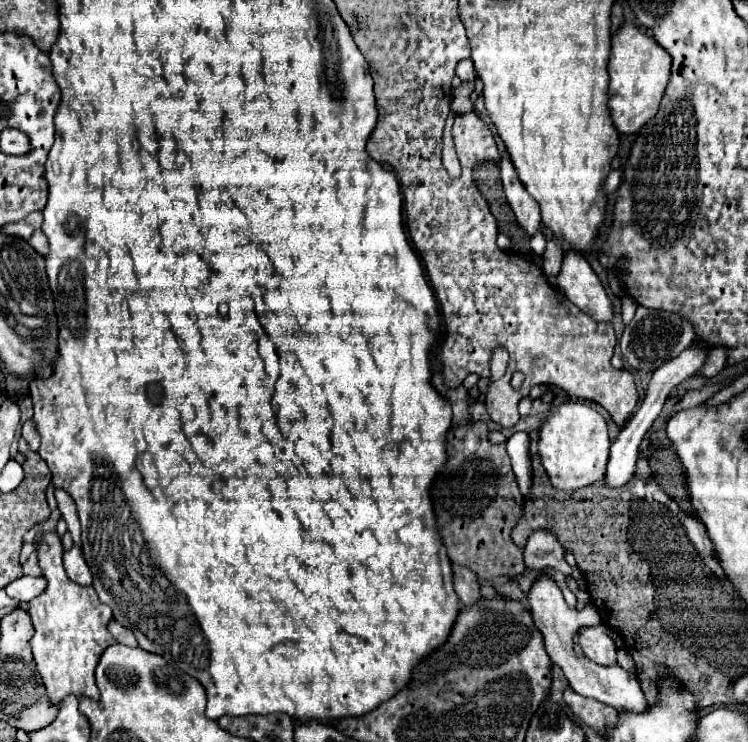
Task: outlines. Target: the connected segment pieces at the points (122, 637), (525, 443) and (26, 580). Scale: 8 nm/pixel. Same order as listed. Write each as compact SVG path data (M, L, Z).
M111 619L111 623L109 623L109 633L111 633L119 643L129 645L129 647L137 647L135 635L133 635L129 629L125 629L123 625L119 625L115 619Z
M513 433L507 441L507 453L515 471L515 479L519 483L523 497L531 495L531 461L529 461L529 437L527 433Z
M23 575L15 581L11 581L7 587L5 587L5 593L9 597L15 597L23 603L29 603L33 597L37 597L39 593L43 593L47 587L47 581L45 577L31 577L31 575Z

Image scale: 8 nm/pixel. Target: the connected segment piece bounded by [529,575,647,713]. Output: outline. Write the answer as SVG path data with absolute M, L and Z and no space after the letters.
M543 575L535 581L535 585L531 587L531 593L529 593L529 605L531 605L531 615L533 615L533 621L535 621L535 627L543 633L545 637L545 647L547 647L547 653L551 657L553 663L557 663L571 689L575 689L575 693L583 695L583 697L589 697L589 699L597 699L605 705L611 705L619 711L643 711L647 707L647 701L645 701L645 695L639 687L639 681L635 677L635 673L629 673L625 671L619 663L615 665L595 665L595 661L589 661L587 657L583 655L577 655L573 651L573 637L577 633L577 629L581 625L589 625L589 621L601 621L599 617L599 611L595 609L595 605L589 605L587 613L583 611L577 611L577 609L571 609L563 595L561 595L561 589L557 587L557 583L549 577L549 575Z

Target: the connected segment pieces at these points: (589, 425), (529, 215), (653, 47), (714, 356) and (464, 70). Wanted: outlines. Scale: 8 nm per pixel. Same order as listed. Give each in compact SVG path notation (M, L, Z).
M563 403L553 407L539 427L539 457L553 483L563 491L575 491L587 487L605 477L605 465L609 457L609 433L605 419L585 403Z
M505 153L503 161L501 161L501 181L503 181L503 191L507 195L507 201L515 213L515 219L519 223L519 227L533 237L539 230L541 225L541 215L539 215L539 203L527 193L527 189L523 187L523 183L519 181L515 167L509 159L509 155Z
M623 21L611 35L611 41L611 57L607 63L609 113L621 135L635 135L659 109L659 101L671 77L671 57L653 37L641 33L631 21Z
M719 347L719 349L711 351L711 355L707 357L703 369L701 369L697 375L699 375L699 377L705 377L705 379L715 377L715 375L721 371L721 367L725 365L725 363L723 363L725 357L727 357L727 349L725 349L725 347Z
M465 59L457 65L457 77L461 81L473 81L475 79L475 69L473 69L473 61Z

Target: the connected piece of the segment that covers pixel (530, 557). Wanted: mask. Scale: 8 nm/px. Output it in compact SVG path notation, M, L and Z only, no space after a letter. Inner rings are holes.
M539 529L529 537L529 541L523 549L523 561L529 569L547 569L547 567L557 569L557 571L573 577L581 590L587 590L585 577L583 580L583 575L577 566L570 567L565 563L561 545L551 531Z

